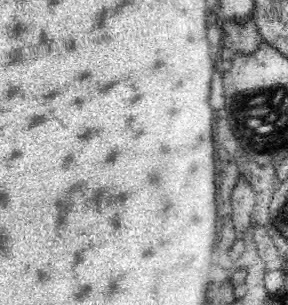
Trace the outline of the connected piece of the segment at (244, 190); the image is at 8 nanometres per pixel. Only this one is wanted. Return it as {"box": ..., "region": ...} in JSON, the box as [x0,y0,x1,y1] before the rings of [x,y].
{"box":[232,175,256,233],"region":[[[240,175],[236,181],[236,189],[232,193],[232,221],[236,231],[246,233],[248,227],[254,227],[254,209],[256,209],[256,195],[252,191],[250,181]]]}

